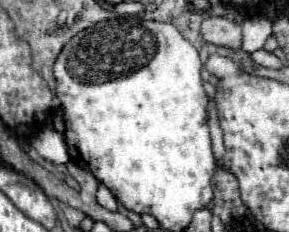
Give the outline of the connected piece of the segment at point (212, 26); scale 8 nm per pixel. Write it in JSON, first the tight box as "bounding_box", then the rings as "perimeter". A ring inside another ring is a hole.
{"bounding_box":[201,16,241,48],"perimeter":[[[207,16],[201,24],[201,34],[205,42],[215,44],[215,46],[225,46],[225,48],[241,48],[241,26],[237,22],[231,22],[221,16]]]}

